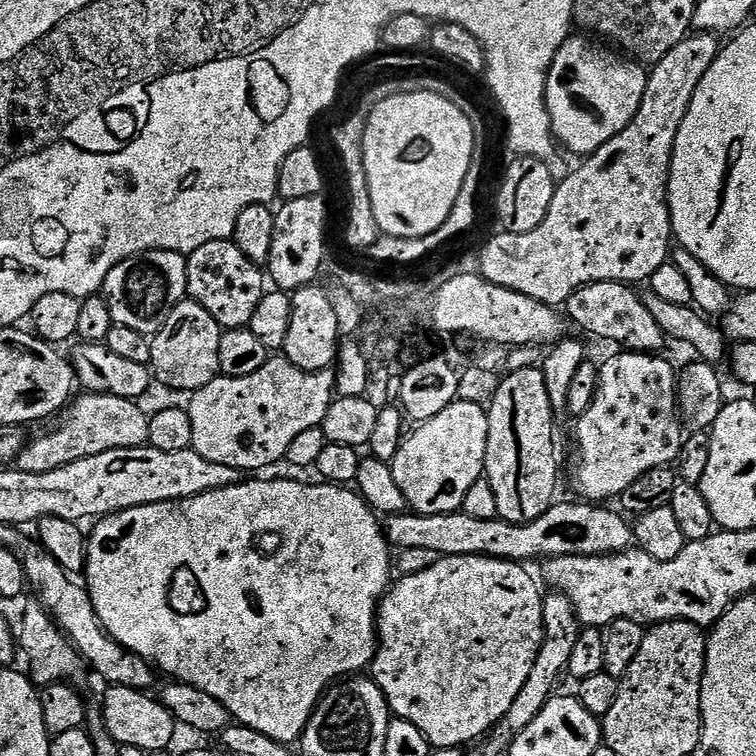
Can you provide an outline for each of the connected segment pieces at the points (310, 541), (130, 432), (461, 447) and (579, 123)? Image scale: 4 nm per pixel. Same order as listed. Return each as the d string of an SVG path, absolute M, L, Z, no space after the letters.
M245 479L241 483L231 484L218 490L203 492L202 494L191 496L185 500L171 500L170 502L147 504L146 506L131 508L125 512L115 512L113 516L103 517L103 519L97 523L100 525L98 525L93 532L90 532L90 535L87 537L88 561L84 564L82 576L86 581L86 587L92 599L94 610L98 614L102 626L108 631L112 639L119 642L122 647L128 648L134 654L138 654L142 659L147 660L149 664L155 666L161 673L164 671L166 675L172 676L168 678L175 678L181 684L192 684L198 690L210 694L210 698L222 702L222 706L226 706L229 717L231 717L233 721L244 724L248 728L258 730L262 734L274 738L279 744L292 746L304 735L304 727L307 726L309 718L312 717L312 711L316 709L317 704L320 703L321 696L328 691L330 685L333 682L339 681L341 678L348 678L353 674L363 673L365 669L371 665L372 661L376 659L376 650L378 647L378 609L381 600L388 594L390 581L394 576L394 552L389 545L385 529L382 527L381 517L373 512L372 509L368 507L367 502L353 491L351 487L327 482L299 484L296 480L247 480L248 479Z
M107 392L80 395L71 401L67 409L68 417L53 432L48 432L37 440L29 439L25 443L20 457L14 461L19 471L46 474L50 470L58 470L58 466L66 466L106 450L142 448L148 444L149 413L143 412L137 401L110 396Z
M462 402L446 406L442 414L434 414L434 418L423 421L412 433L405 435L400 442L400 449L390 462L394 482L398 482L398 490L406 498L409 509L419 512L421 516L430 514L446 514L458 512L464 507L464 499L474 486L484 476L484 459L486 458L486 442L488 441L488 413L474 402Z
M580 34L569 35L558 50L558 54L554 54L554 62L550 66L544 87L544 101L550 114L553 137L561 145L564 143L570 151L577 152L580 158L587 158L597 152L603 144L610 142L610 138L622 134L626 126L630 126L631 120L642 104L649 73L637 61L625 58L599 43L591 44L590 41L583 40L588 39L583 35L580 35L581 37L576 35Z

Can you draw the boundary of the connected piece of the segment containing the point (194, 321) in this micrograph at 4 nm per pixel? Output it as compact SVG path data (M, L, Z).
M190 298L181 300L166 318L160 331L151 337L152 374L157 385L165 384L176 392L191 394L216 379L218 362L218 342L221 334L220 323L201 304Z

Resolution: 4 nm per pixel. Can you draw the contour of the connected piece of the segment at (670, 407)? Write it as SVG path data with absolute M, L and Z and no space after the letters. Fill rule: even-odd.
M631 350L617 352L620 352L617 356L599 365L600 385L594 394L594 402L590 410L575 421L576 448L580 451L576 456L576 488L584 498L619 497L650 469L675 465L686 439L677 401L677 369L672 369L660 354Z

